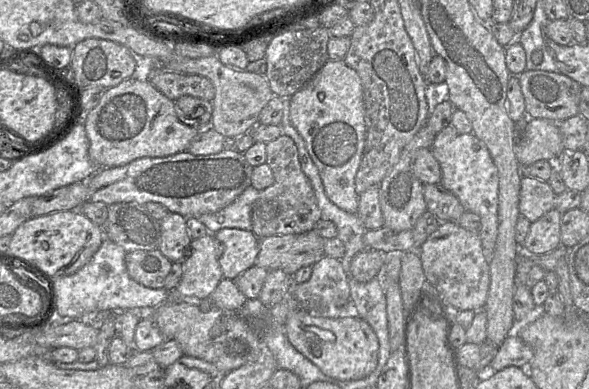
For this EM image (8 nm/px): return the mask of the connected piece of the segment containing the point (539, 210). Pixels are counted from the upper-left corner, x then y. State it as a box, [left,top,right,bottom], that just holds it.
[520,175,556,223]

